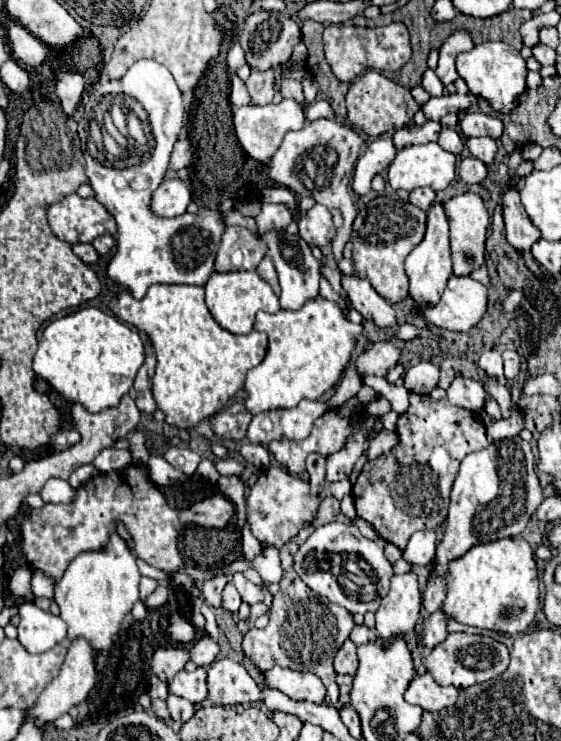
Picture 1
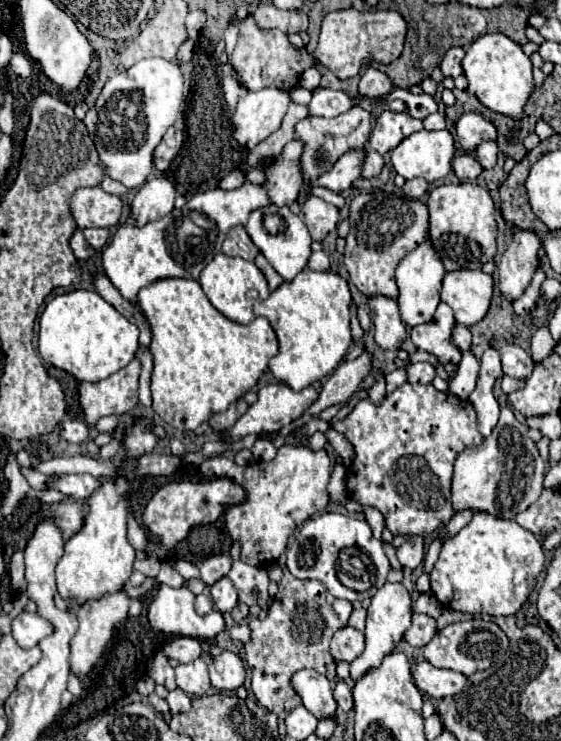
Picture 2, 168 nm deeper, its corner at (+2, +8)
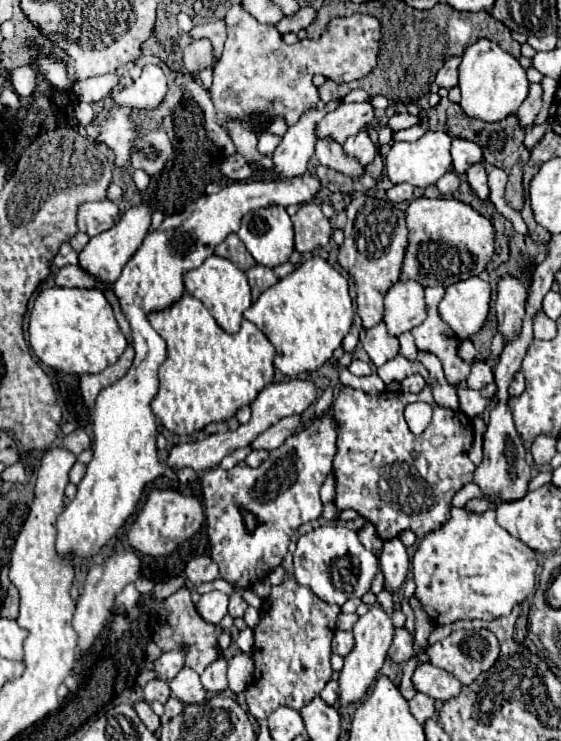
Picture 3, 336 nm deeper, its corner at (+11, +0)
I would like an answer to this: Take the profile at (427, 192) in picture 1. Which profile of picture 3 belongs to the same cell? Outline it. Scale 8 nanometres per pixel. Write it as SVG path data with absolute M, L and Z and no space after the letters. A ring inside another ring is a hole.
M398 183L394 185L392 189L386 191L386 197L392 201L392 203L402 203L402 201L410 201L412 199L412 193L414 193L414 187L408 185L408 183Z

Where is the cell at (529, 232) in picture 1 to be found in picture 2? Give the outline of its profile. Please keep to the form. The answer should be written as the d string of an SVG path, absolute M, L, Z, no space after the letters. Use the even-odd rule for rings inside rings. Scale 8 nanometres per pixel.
M517 231L499 263L499 289L511 301L523 295L537 271L541 237L535 231Z

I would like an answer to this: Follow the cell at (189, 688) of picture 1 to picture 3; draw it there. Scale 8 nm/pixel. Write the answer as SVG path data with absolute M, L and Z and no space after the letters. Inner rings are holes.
M184 667L170 683L168 687L182 703L204 703L206 701L206 689L200 683L200 677L190 667Z

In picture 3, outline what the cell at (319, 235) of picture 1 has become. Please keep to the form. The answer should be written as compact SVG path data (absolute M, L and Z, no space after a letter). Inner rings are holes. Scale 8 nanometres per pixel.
M306 203L294 217L294 249L310 253L316 247L324 247L332 237L330 221L324 217L320 205Z

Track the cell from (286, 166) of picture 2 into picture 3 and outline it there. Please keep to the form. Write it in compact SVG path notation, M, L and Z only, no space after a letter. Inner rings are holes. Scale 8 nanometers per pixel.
M310 109L304 111L296 125L288 127L280 145L274 151L274 169L282 177L296 177L306 171L308 159L314 155L316 123L324 117L324 111Z

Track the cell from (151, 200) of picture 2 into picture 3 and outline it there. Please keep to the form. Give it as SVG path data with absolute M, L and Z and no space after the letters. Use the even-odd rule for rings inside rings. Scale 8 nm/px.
M142 203L142 205L136 205L136 207L132 207L132 209L128 209L128 211L122 215L122 219L120 219L112 229L102 231L100 235L92 237L92 239L86 243L84 251L78 253L78 265L80 265L80 269L84 269L88 275L92 275L98 283L104 285L104 295L106 295L108 303L112 305L114 315L116 315L116 321L118 321L118 325L120 325L120 329L122 329L122 333L124 333L129 345L133 345L130 325L128 321L124 319L124 313L120 311L120 303L118 303L118 299L116 299L116 295L114 295L114 291L112 291L110 285L120 277L120 271L124 269L124 263L128 263L128 259L136 253L136 249L138 249L140 243L144 241L144 237L146 237L146 233L148 233L148 227L150 227L150 215L152 215L152 211L150 211L150 207L144 205L144 203Z

